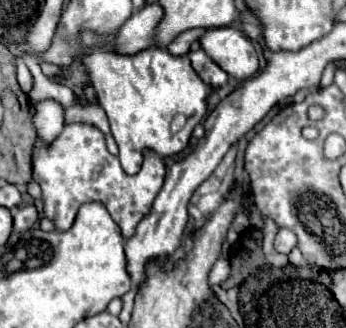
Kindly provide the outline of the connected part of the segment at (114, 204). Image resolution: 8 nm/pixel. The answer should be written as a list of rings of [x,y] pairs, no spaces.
[[[65,125],[63,133],[51,143],[51,149],[39,149],[33,155],[33,179],[43,191],[45,217],[53,221],[57,231],[67,231],[83,203],[97,201],[105,205],[113,221],[121,227],[123,239],[131,239],[137,231],[137,223],[149,215],[155,195],[163,187],[165,179],[163,159],[155,153],[145,155],[143,169],[137,175],[127,175],[119,159],[105,147],[105,135],[91,125]]]

